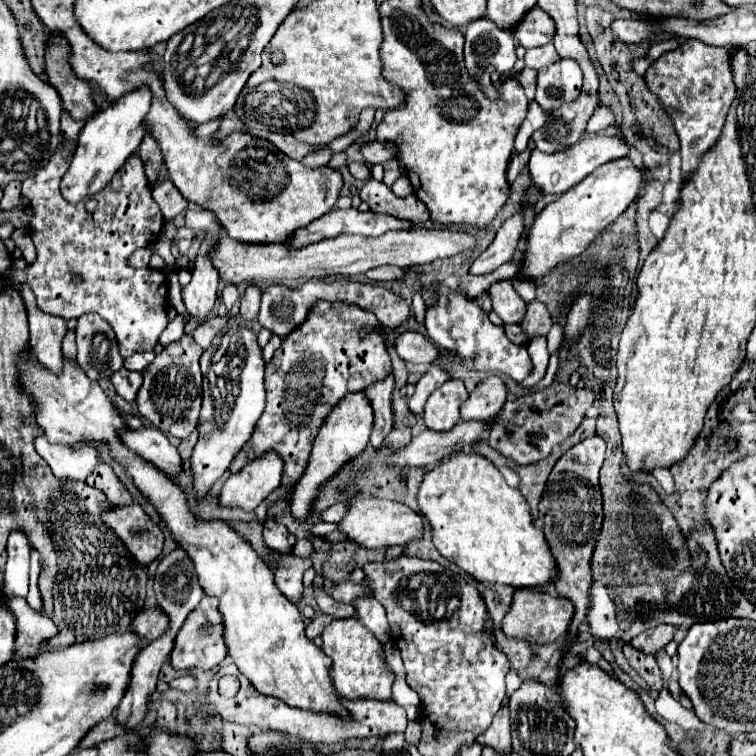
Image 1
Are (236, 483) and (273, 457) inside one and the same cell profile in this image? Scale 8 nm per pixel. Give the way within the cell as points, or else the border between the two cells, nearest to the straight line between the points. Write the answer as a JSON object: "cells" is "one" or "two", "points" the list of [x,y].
{"cells":"one","points":[[244,489]]}

